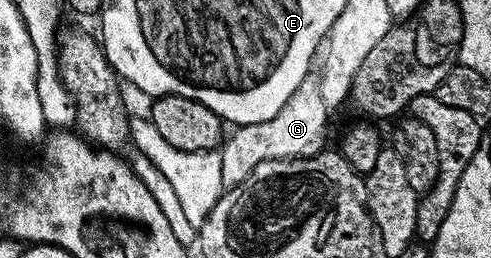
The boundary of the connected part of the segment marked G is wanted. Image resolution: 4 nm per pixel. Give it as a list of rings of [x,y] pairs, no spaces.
[[[310,73],[305,80],[287,97],[287,105],[271,117],[271,121],[243,123],[236,128],[233,136],[222,142],[219,150],[223,157],[223,185],[226,189],[241,183],[263,161],[276,159],[302,159],[308,155],[318,155],[326,150],[325,130],[329,127],[331,108],[323,101],[321,76]]]

